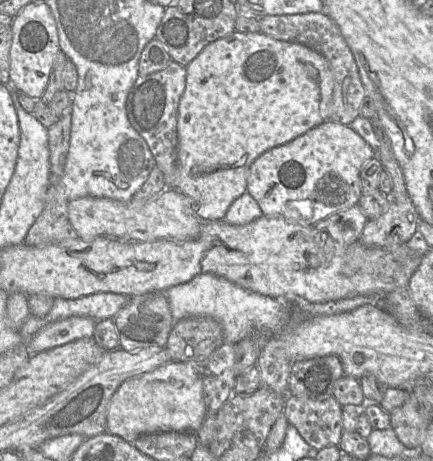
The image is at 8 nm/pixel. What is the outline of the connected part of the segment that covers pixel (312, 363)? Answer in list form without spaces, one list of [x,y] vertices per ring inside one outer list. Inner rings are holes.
[[[336,355],[292,361],[287,395],[324,400],[333,396],[333,386],[343,375]]]

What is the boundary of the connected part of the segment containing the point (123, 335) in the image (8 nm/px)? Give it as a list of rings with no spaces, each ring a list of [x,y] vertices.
[[[163,292],[130,297],[130,301],[113,317],[119,335],[119,348],[134,352],[144,348],[166,347],[174,324],[168,299]]]

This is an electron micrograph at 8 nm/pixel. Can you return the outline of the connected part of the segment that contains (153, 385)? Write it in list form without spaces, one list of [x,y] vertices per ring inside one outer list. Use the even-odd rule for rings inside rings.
[[[169,361],[119,386],[109,404],[106,433],[119,436],[132,444],[145,434],[196,434],[207,415],[201,370],[190,363]]]

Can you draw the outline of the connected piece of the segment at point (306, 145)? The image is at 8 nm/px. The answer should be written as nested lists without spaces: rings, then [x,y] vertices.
[[[326,120],[304,134],[275,146],[250,165],[247,192],[267,217],[283,217],[301,226],[314,226],[319,221],[358,204],[361,197],[360,172],[364,164],[375,156],[374,150],[351,126]]]

